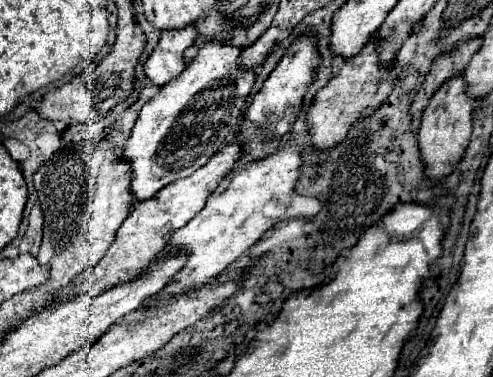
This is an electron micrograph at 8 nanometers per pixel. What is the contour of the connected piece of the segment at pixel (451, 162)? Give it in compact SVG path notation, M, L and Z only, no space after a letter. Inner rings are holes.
M462 74L452 78L450 82L442 84L442 88L432 96L428 108L422 114L422 124L418 132L418 144L420 144L420 154L422 162L426 168L426 178L428 180L444 180L450 176L458 162L464 158L464 152L470 144L470 134L472 134L472 112L474 112L474 100L468 100L466 88Z

